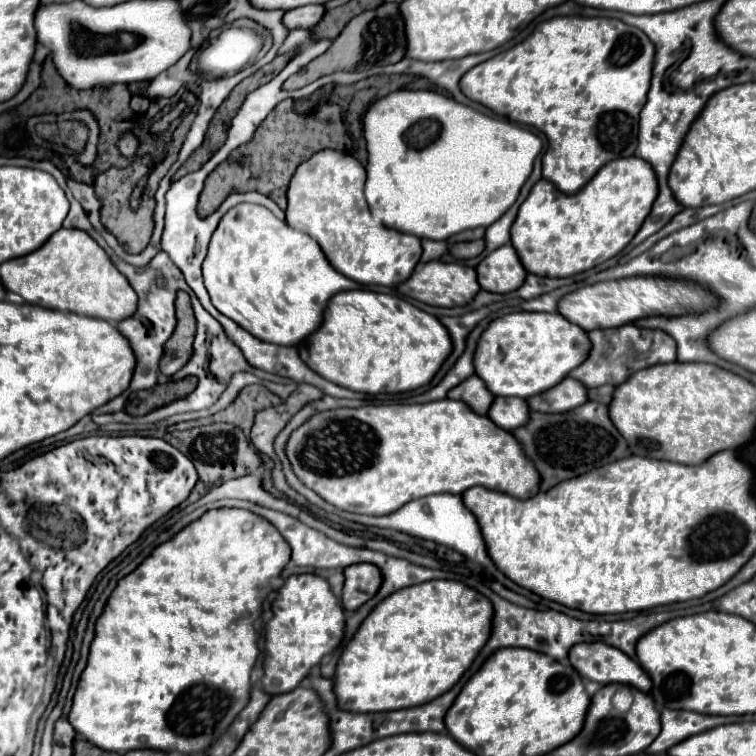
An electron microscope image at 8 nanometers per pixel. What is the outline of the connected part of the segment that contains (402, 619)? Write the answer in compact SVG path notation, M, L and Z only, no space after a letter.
M426 581L392 593L364 619L338 661L334 689L340 709L354 713L396 711L424 705L426 701L446 693L446 689L458 683L458 679L466 673L480 649L490 639L490 617L494 617L494 609L490 609L488 597L464 585L462 581Z

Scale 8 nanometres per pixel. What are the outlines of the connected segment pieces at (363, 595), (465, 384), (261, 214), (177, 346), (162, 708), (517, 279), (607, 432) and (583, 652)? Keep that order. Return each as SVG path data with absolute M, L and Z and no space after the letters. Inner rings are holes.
M370 563L350 565L344 569L344 575L346 575L346 583L344 583L342 603L344 603L344 609L348 611L358 609L368 599L372 599L382 585L380 569Z
M472 375L468 377L466 381L462 381L458 387L454 387L450 393L448 393L450 399L458 399L458 401L464 401L466 405L470 405L478 415L486 415L490 405L494 403L494 393L488 391L486 383L478 377L478 375Z
M250 203L236 205L222 217L218 229L212 235L202 271L204 271L204 285L210 293L214 307L220 313L236 321L242 329L246 329L254 337L284 347L302 345L308 339L308 335L320 327L330 297L334 297L340 291L364 289L364 285L350 281L348 277L342 277L342 273L338 273L326 261L320 245L312 237L294 231L284 221L276 219L274 213L268 211L266 207Z
M178 291L178 297L176 297L176 317L178 317L176 331L166 343L166 351L160 361L160 373L164 373L166 377L172 377L174 373L178 373L192 357L196 319L190 305L190 297L184 291Z
M212 509L206 511L198 521L184 527L180 533L176 533L170 541L162 543L152 551L152 555L128 577L124 577L114 593L110 595L104 613L100 615L96 623L96 637L90 645L88 665L78 681L78 691L74 695L74 705L68 715L72 727L84 735L90 743L98 745L104 751L132 751L132 749L158 749L158 751L178 751L184 755L202 753L226 733L226 729L234 723L234 717L246 707L246 701L250 699L250 673L254 669L254 663L258 659L258 637L254 629L254 621L262 613L264 599L272 593L272 579L282 573L286 563L290 561L290 545L288 541L266 521L264 517L256 517L256 513L250 513L248 509Z
M504 245L496 251L492 251L480 265L476 267L478 273L478 283L482 289L492 291L492 293L510 293L516 291L528 271L524 265L520 265L520 257L512 245Z
M588 401L586 405L570 411L570 413L532 413L530 421L518 429L512 431L516 439L522 443L524 453L532 459L532 463L538 467L542 475L540 491L548 491L554 485L568 481L576 475L584 475L592 469L598 469L606 463L624 459L630 455L626 439L618 433L614 427L608 407L602 403Z
M578 643L570 649L572 667L586 679L600 685L622 683L638 691L650 691L648 673L626 653L606 643Z

